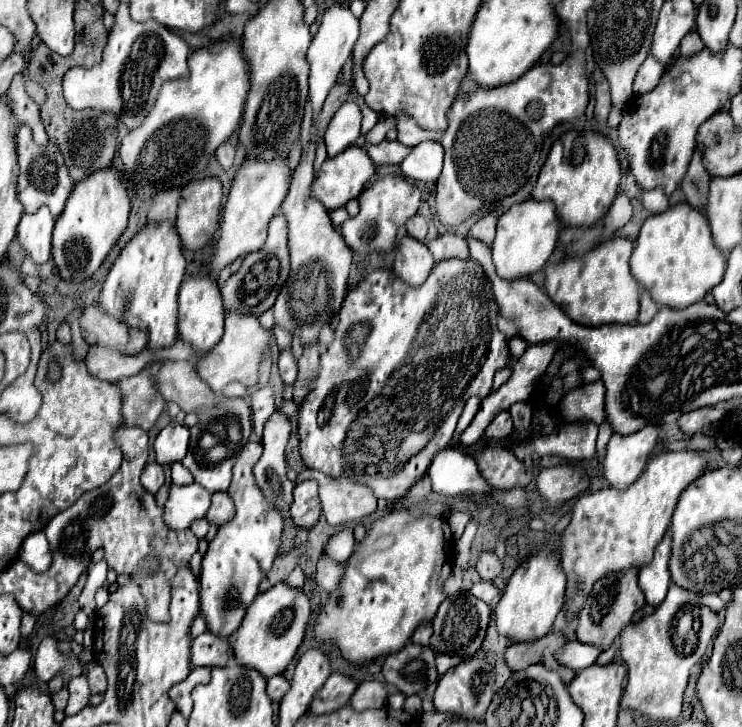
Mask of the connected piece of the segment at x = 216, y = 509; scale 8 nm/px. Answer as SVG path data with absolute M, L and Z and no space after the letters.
M217 491L213 493L213 501L211 501L211 507L207 511L207 519L209 523L213 525L223 525L227 521L231 521L235 515L235 505L233 505L233 499L229 493L225 491Z

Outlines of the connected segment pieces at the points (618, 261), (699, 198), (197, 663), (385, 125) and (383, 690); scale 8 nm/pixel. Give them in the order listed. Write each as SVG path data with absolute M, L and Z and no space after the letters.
M615 237L599 247L591 249L583 257L569 257L553 267L547 267L545 291L553 303L557 303L575 323L581 325L605 325L605 323L635 323L639 311L637 281L629 271L629 257L633 253L633 241Z
M695 151L689 171L681 183L681 191L685 193L685 201L691 203L693 207L705 209L707 203L707 193L709 193L709 183L711 183L711 175L709 171L703 167L701 161L701 153Z
M211 631L201 633L191 645L191 665L193 667L225 667L229 659L229 641L213 635Z
M387 119L387 121L379 121L369 133L367 133L367 143L381 143L387 135L387 131L395 125L395 119Z
M371 679L371 681L363 681L355 693L351 695L349 705L355 711L367 711L367 709L379 709L383 707L387 701L387 687L385 683Z

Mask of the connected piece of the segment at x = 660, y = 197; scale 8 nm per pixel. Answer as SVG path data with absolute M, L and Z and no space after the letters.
M661 189L643 191L641 201L643 201L643 207L645 207L649 213L661 213L661 211L667 211L667 207L669 207L667 195L665 195Z

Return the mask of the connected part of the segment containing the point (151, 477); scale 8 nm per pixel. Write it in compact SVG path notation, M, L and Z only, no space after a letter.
M157 461L151 463L151 465L147 465L143 469L143 473L141 473L141 483L143 483L143 487L149 493L155 495L159 491L159 487L165 483L165 469L163 469L163 465L159 465Z

